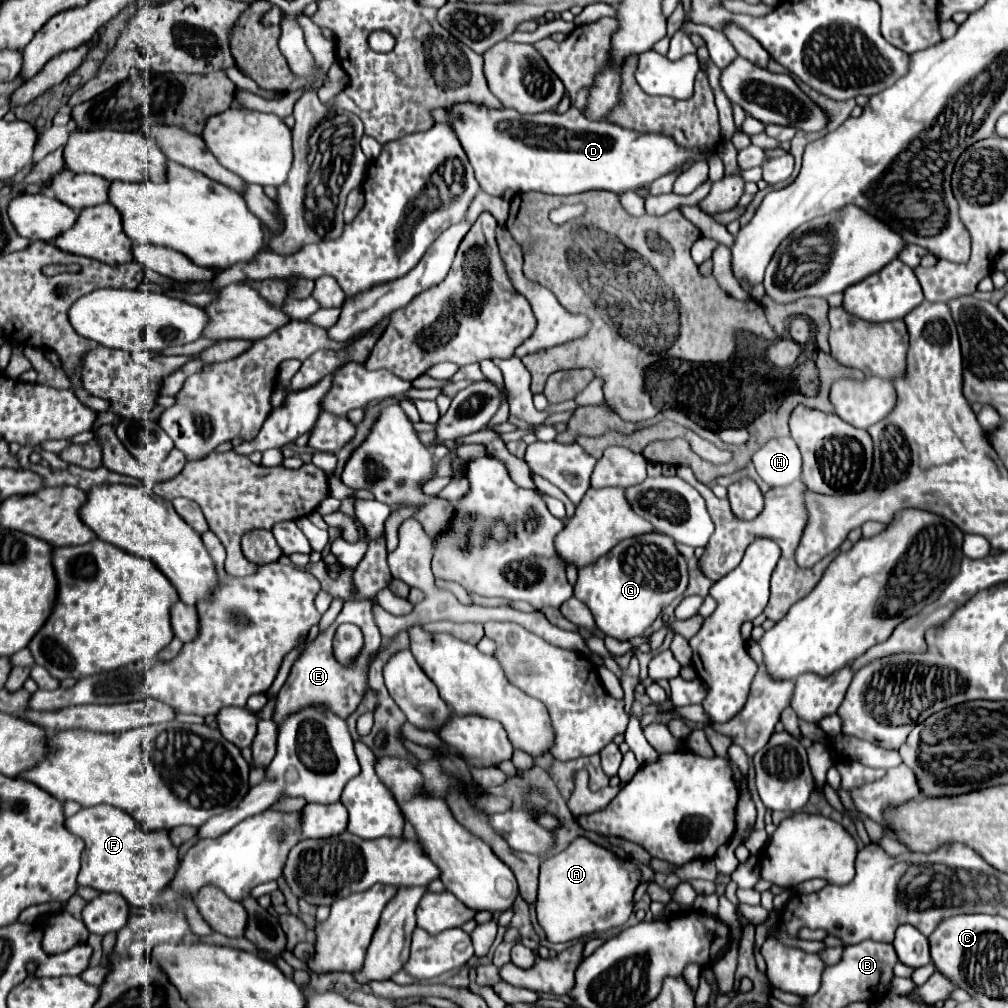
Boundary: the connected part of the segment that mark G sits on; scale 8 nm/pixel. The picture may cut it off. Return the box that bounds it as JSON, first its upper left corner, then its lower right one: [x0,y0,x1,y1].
[574,532,688,640]

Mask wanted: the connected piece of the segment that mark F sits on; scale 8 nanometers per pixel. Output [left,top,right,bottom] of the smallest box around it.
[66,804,178,908]

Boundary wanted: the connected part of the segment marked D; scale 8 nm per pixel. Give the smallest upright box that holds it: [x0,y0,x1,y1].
[452,104,714,196]

